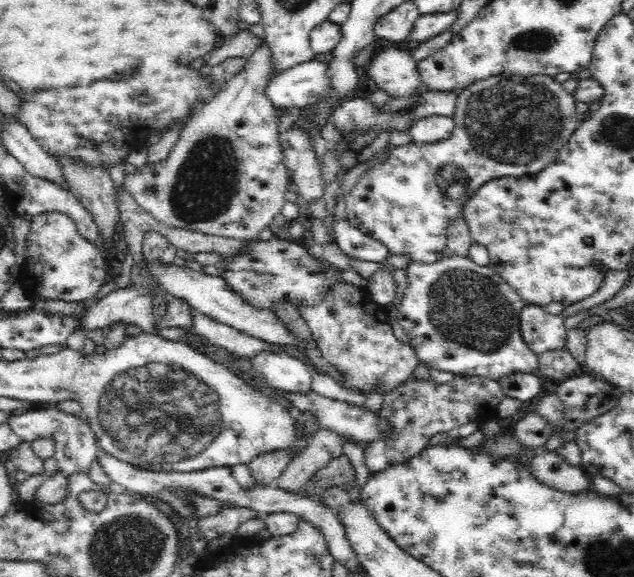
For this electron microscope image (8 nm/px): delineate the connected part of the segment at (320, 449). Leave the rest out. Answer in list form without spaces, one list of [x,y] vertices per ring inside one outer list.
[[[320,429],[314,433],[310,445],[300,455],[294,456],[277,479],[283,492],[297,494],[305,489],[314,473],[322,469],[331,459],[340,457],[345,439],[333,431]]]

